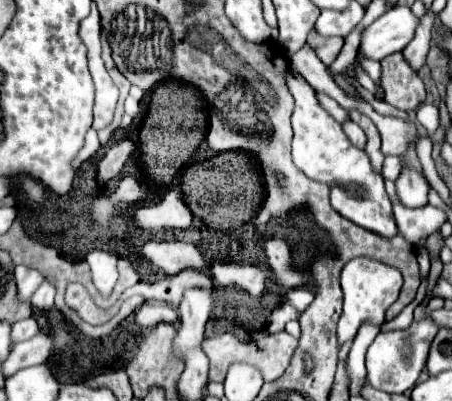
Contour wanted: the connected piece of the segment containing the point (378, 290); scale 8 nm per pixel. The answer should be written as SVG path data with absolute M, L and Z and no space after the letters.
M391 271L383 273L383 275L361 275L357 277L359 283L341 283L343 289L343 313L337 325L337 343L339 347L343 347L345 343L353 341L357 331L361 329L363 323L373 323L373 325L381 325L385 319L385 311L387 307L399 297L401 285L403 285L403 277L399 271Z

